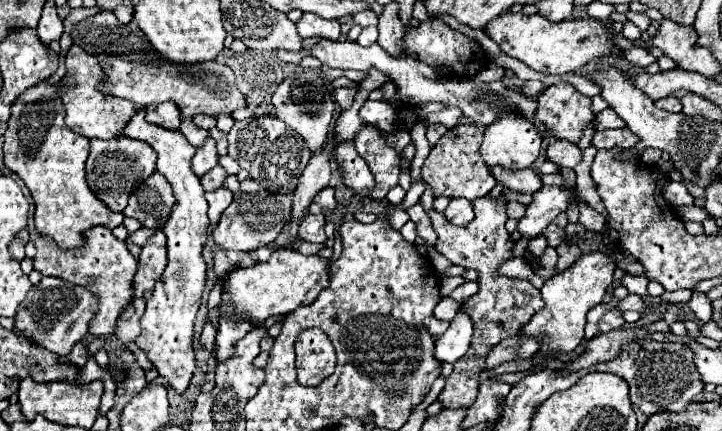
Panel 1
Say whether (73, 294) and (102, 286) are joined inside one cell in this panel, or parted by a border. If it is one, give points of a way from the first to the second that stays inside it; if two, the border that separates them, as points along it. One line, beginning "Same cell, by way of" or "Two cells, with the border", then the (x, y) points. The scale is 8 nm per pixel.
Two cells, with the border (43, 276), (60, 277), (60, 279), (65, 279), (74, 285), (86, 286), (94, 295), (99, 297), (100, 306), (96, 316), (90, 321), (89, 331)

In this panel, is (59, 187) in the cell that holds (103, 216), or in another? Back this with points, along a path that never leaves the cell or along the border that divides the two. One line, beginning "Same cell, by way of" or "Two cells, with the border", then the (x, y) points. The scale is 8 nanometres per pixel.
Same cell, by way of (104, 215), (86, 201)

